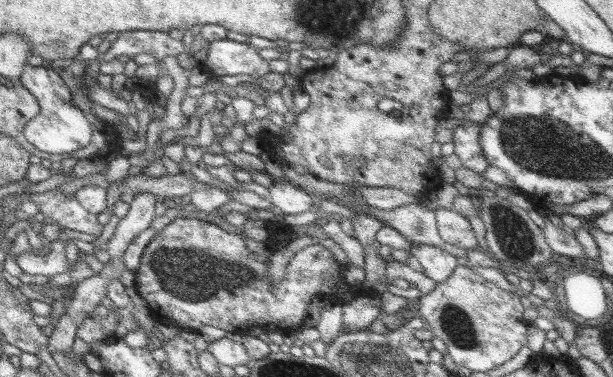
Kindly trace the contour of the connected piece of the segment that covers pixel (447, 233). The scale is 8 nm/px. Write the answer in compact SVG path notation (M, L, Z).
M435 210L436 226L440 238L446 244L471 252L479 248L472 226L466 217L453 210Z

